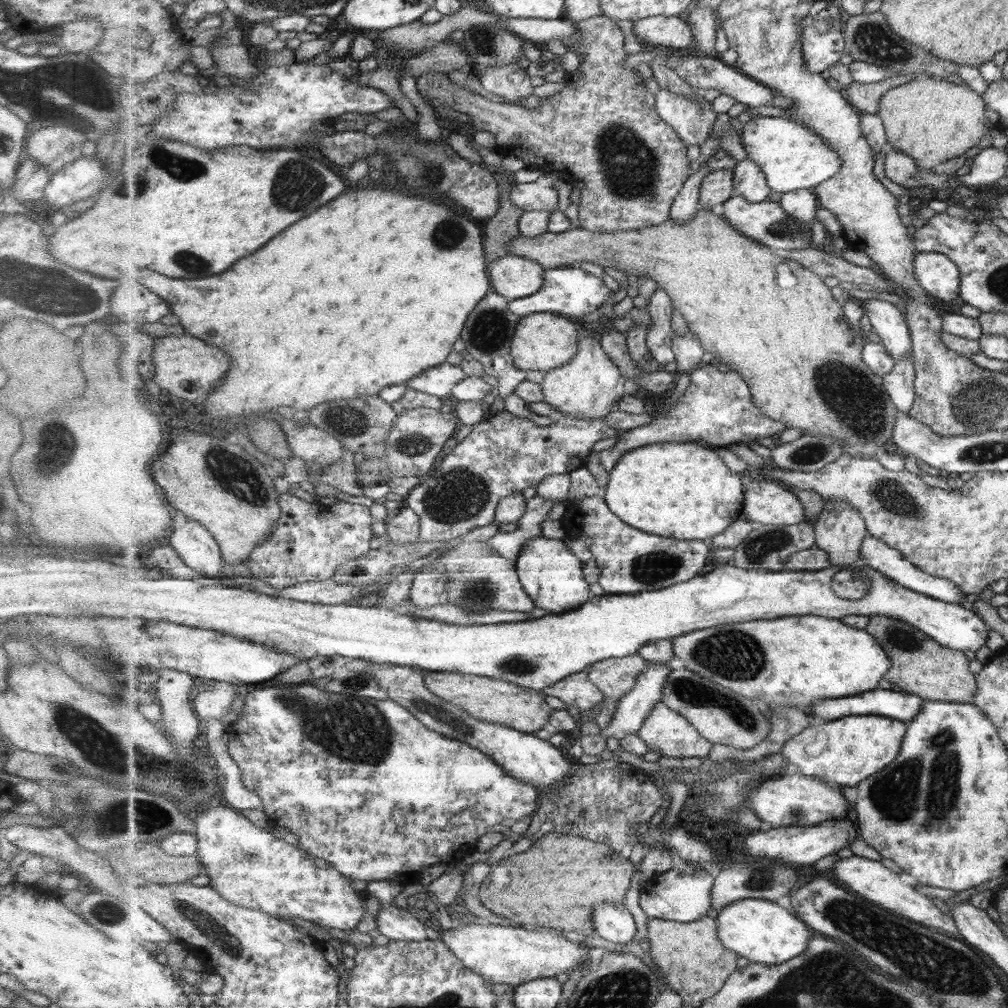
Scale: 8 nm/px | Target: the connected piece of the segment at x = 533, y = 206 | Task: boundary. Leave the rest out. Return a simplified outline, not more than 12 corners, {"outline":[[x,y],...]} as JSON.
{"outline":[[518,183],[509,199],[524,212],[557,211],[557,190]]}

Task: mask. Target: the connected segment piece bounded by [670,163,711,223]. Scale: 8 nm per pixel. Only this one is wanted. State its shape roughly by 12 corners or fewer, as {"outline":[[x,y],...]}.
{"outline":[[702,163],[671,206],[671,219],[683,223],[697,215],[703,180]]}

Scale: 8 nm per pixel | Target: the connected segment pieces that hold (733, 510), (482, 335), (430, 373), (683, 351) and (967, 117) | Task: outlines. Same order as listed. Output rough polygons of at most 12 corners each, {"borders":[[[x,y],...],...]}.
{"borders":[[[704,442],[627,452],[601,494],[642,532],[709,542],[746,491]],[[494,290],[479,301],[461,335],[499,395],[481,422],[528,379],[511,354],[522,317]],[[445,362],[407,386],[448,401],[468,374]],[[689,330],[674,334],[677,372],[703,366],[705,347]],[[915,78],[880,102],[888,148],[933,170],[975,148],[986,100]]]}

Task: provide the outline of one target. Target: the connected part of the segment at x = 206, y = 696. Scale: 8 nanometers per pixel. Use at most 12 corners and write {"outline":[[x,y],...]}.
{"outline":[[222,684],[196,690],[192,703],[199,718],[223,718],[237,690]]}

